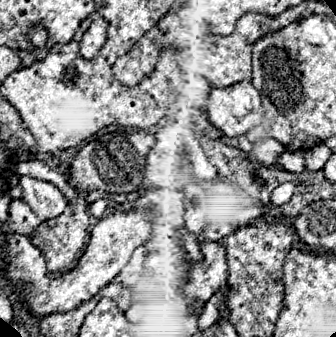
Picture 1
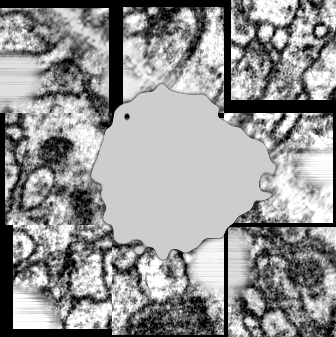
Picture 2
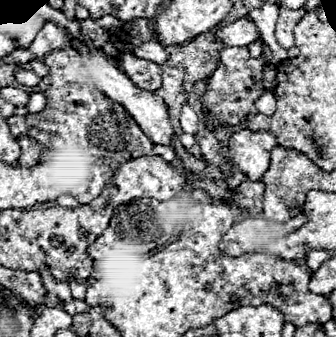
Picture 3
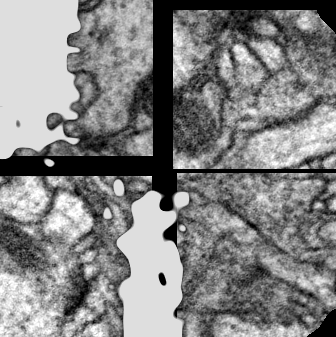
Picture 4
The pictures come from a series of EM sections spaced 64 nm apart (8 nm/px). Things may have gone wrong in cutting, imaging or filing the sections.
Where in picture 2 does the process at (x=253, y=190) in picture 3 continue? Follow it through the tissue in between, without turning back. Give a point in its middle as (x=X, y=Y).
(x=124, y=259)

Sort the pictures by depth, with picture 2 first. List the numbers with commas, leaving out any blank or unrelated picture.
2, 1, 4, 3

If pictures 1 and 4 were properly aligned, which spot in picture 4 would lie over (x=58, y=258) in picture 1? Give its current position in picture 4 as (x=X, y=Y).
(x=300, y=104)

